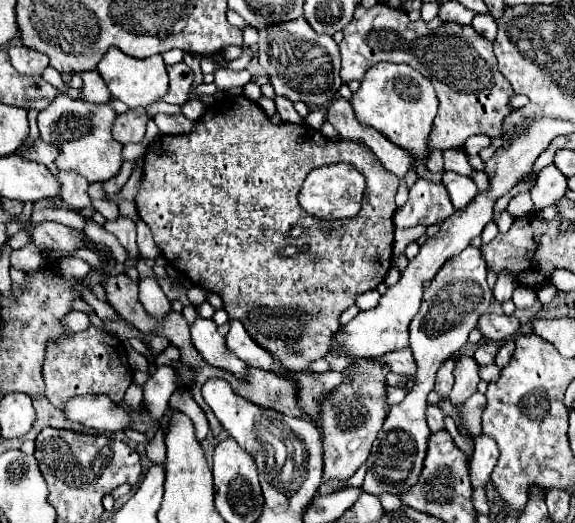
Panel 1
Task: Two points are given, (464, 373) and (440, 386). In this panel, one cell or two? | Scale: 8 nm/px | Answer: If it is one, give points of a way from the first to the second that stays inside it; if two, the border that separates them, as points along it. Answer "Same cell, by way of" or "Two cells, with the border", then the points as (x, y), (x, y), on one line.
Two cells, with the border (448, 398), (454, 385), (453, 373), (456, 365), (456, 356)

